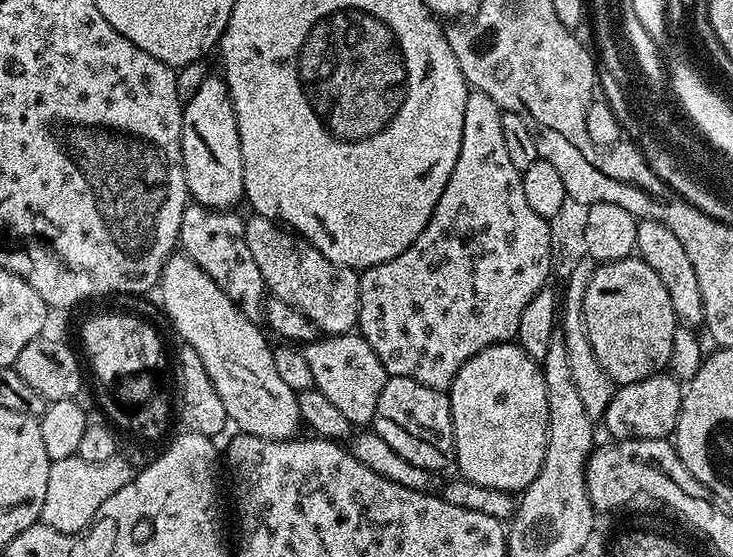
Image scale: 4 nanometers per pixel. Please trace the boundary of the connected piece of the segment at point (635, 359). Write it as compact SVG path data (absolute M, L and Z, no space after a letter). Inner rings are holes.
M633 254L614 262L597 263L583 288L584 301L580 304L584 311L582 332L588 337L588 345L598 366L612 379L613 385L642 382L668 368L678 327L676 311L670 302L670 294L666 294L666 286L662 286L662 278L658 278L658 274L654 274L654 270L650 270L644 260Z

